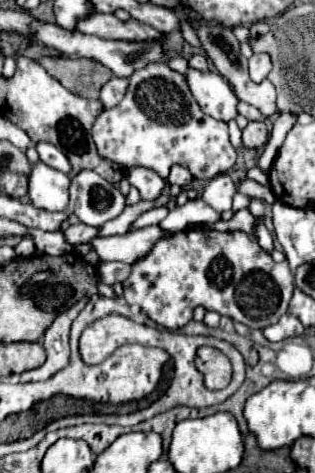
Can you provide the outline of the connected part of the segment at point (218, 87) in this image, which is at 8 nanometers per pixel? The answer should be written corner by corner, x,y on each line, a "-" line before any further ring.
188,69
186,73
190,91
194,99
198,101
200,109
218,119
218,121
232,121
238,115
238,97
234,95
232,87
224,77
220,77
214,71
200,73
196,69

